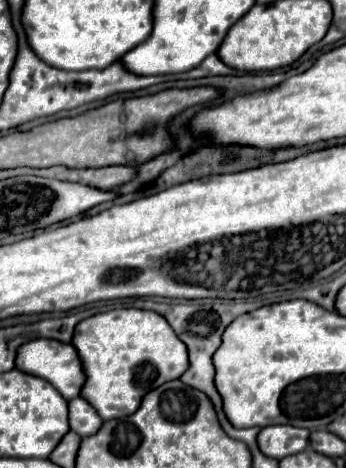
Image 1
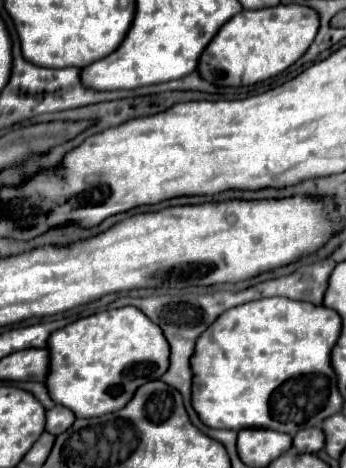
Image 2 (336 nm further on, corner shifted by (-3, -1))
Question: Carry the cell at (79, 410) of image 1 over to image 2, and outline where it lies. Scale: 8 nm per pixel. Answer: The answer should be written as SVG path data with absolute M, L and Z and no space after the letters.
M53 406L45 412L45 432L59 436L59 432L65 432L75 422L75 414L67 408Z

